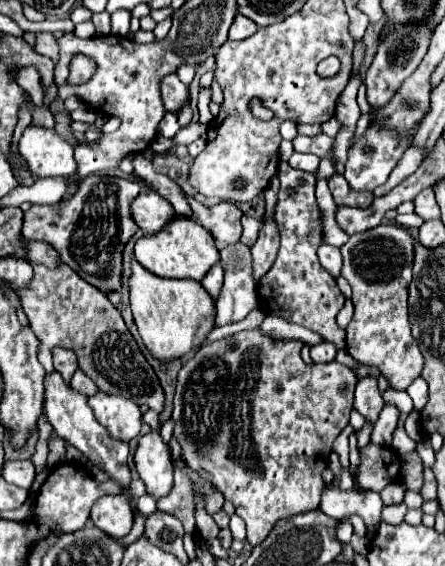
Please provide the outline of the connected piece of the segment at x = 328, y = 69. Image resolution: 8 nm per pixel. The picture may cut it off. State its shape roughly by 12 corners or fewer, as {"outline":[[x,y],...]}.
{"outline":[[337,56],[325,58],[317,66],[319,76],[333,76],[339,70]]}

